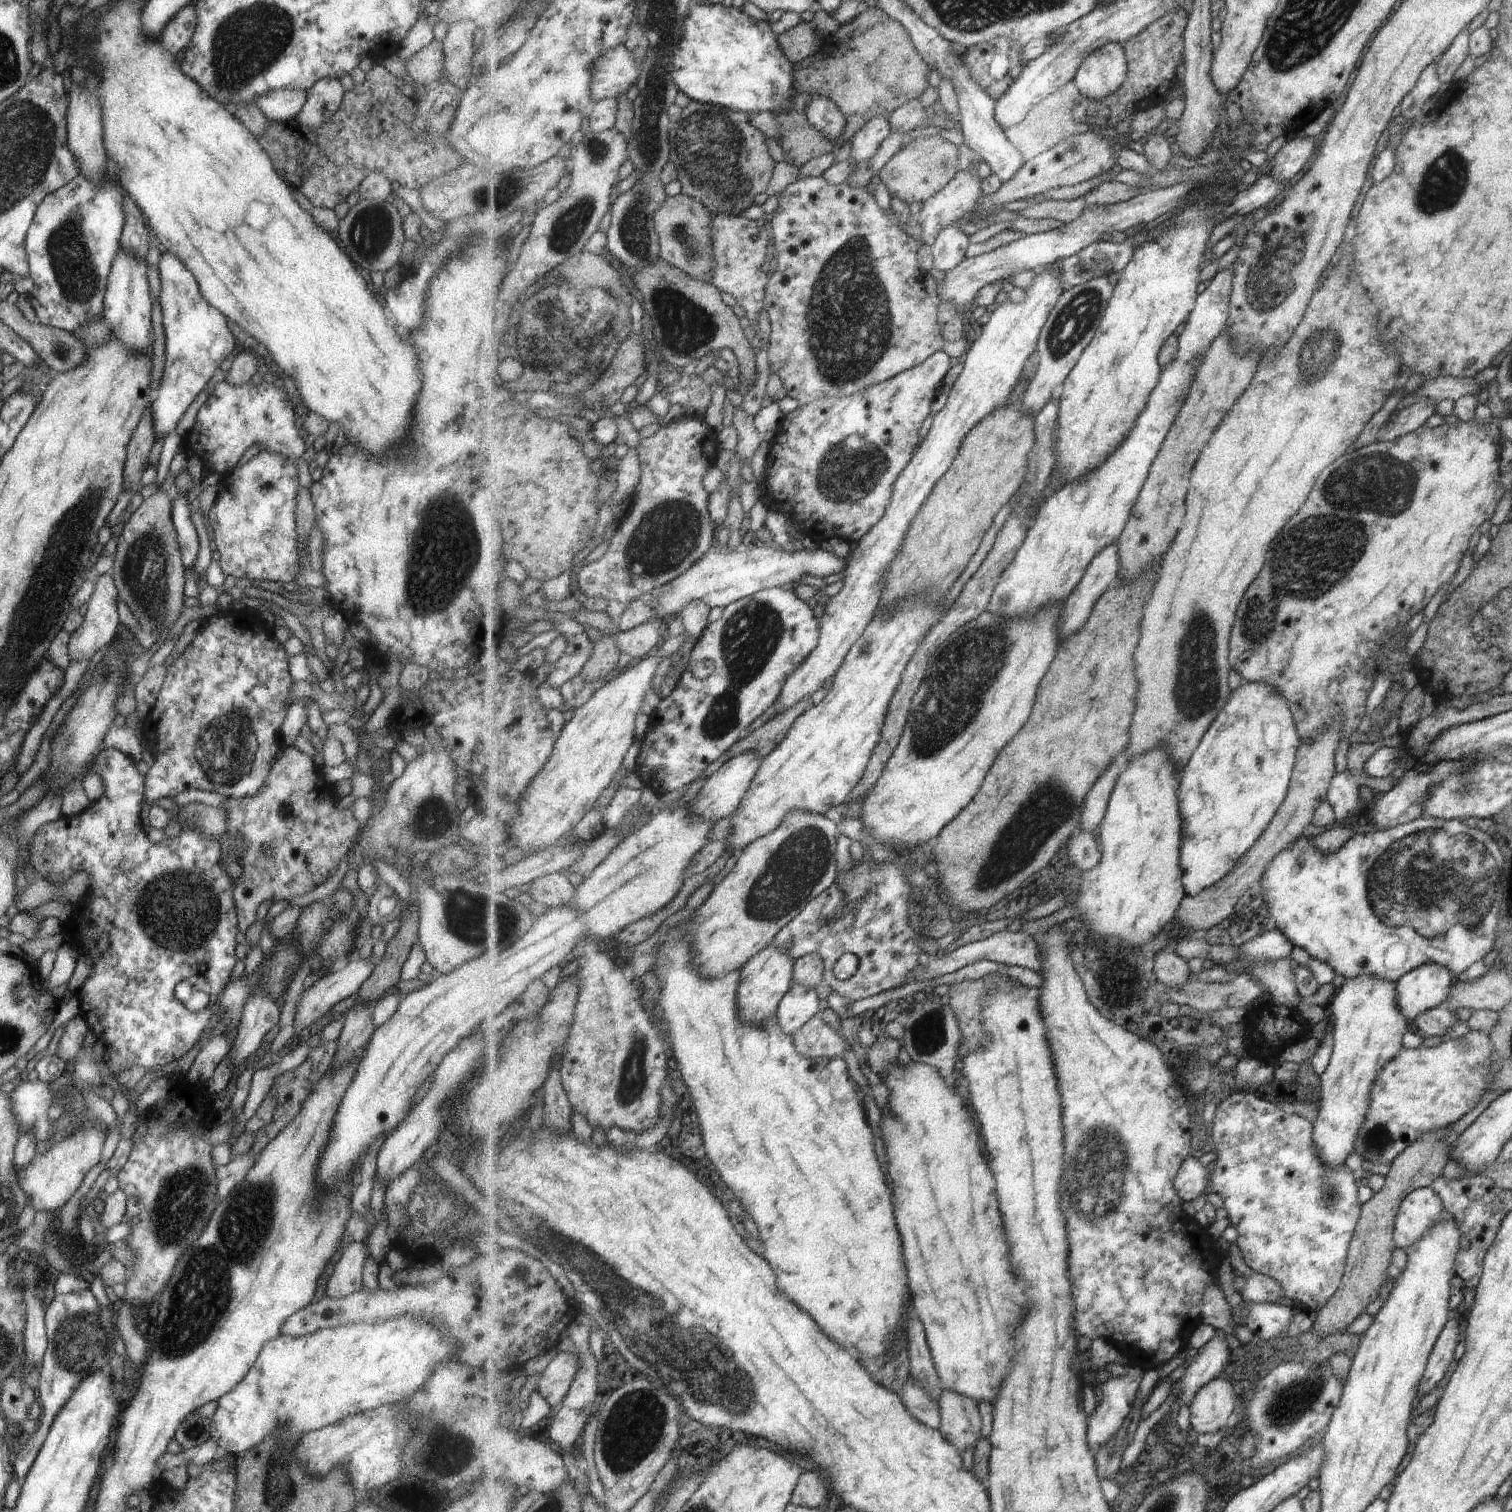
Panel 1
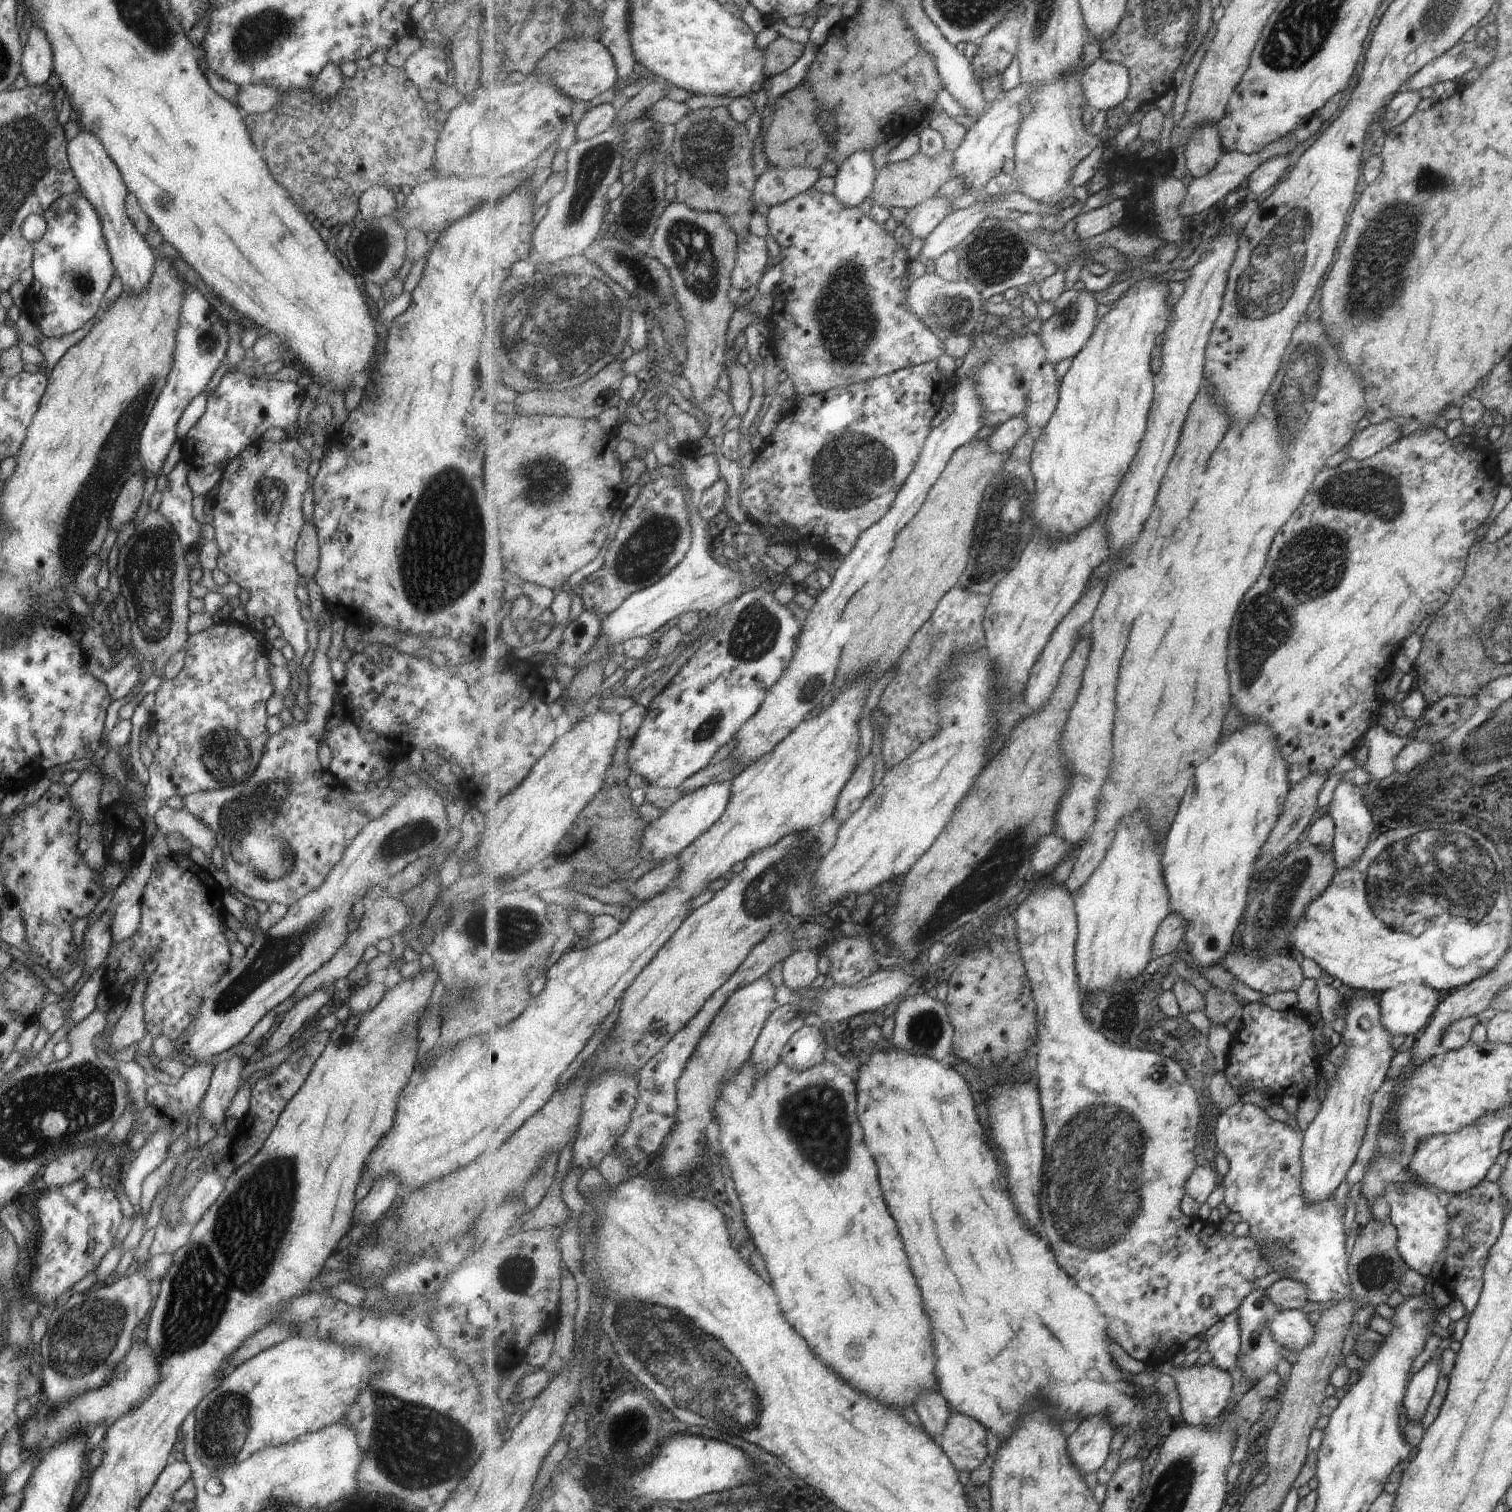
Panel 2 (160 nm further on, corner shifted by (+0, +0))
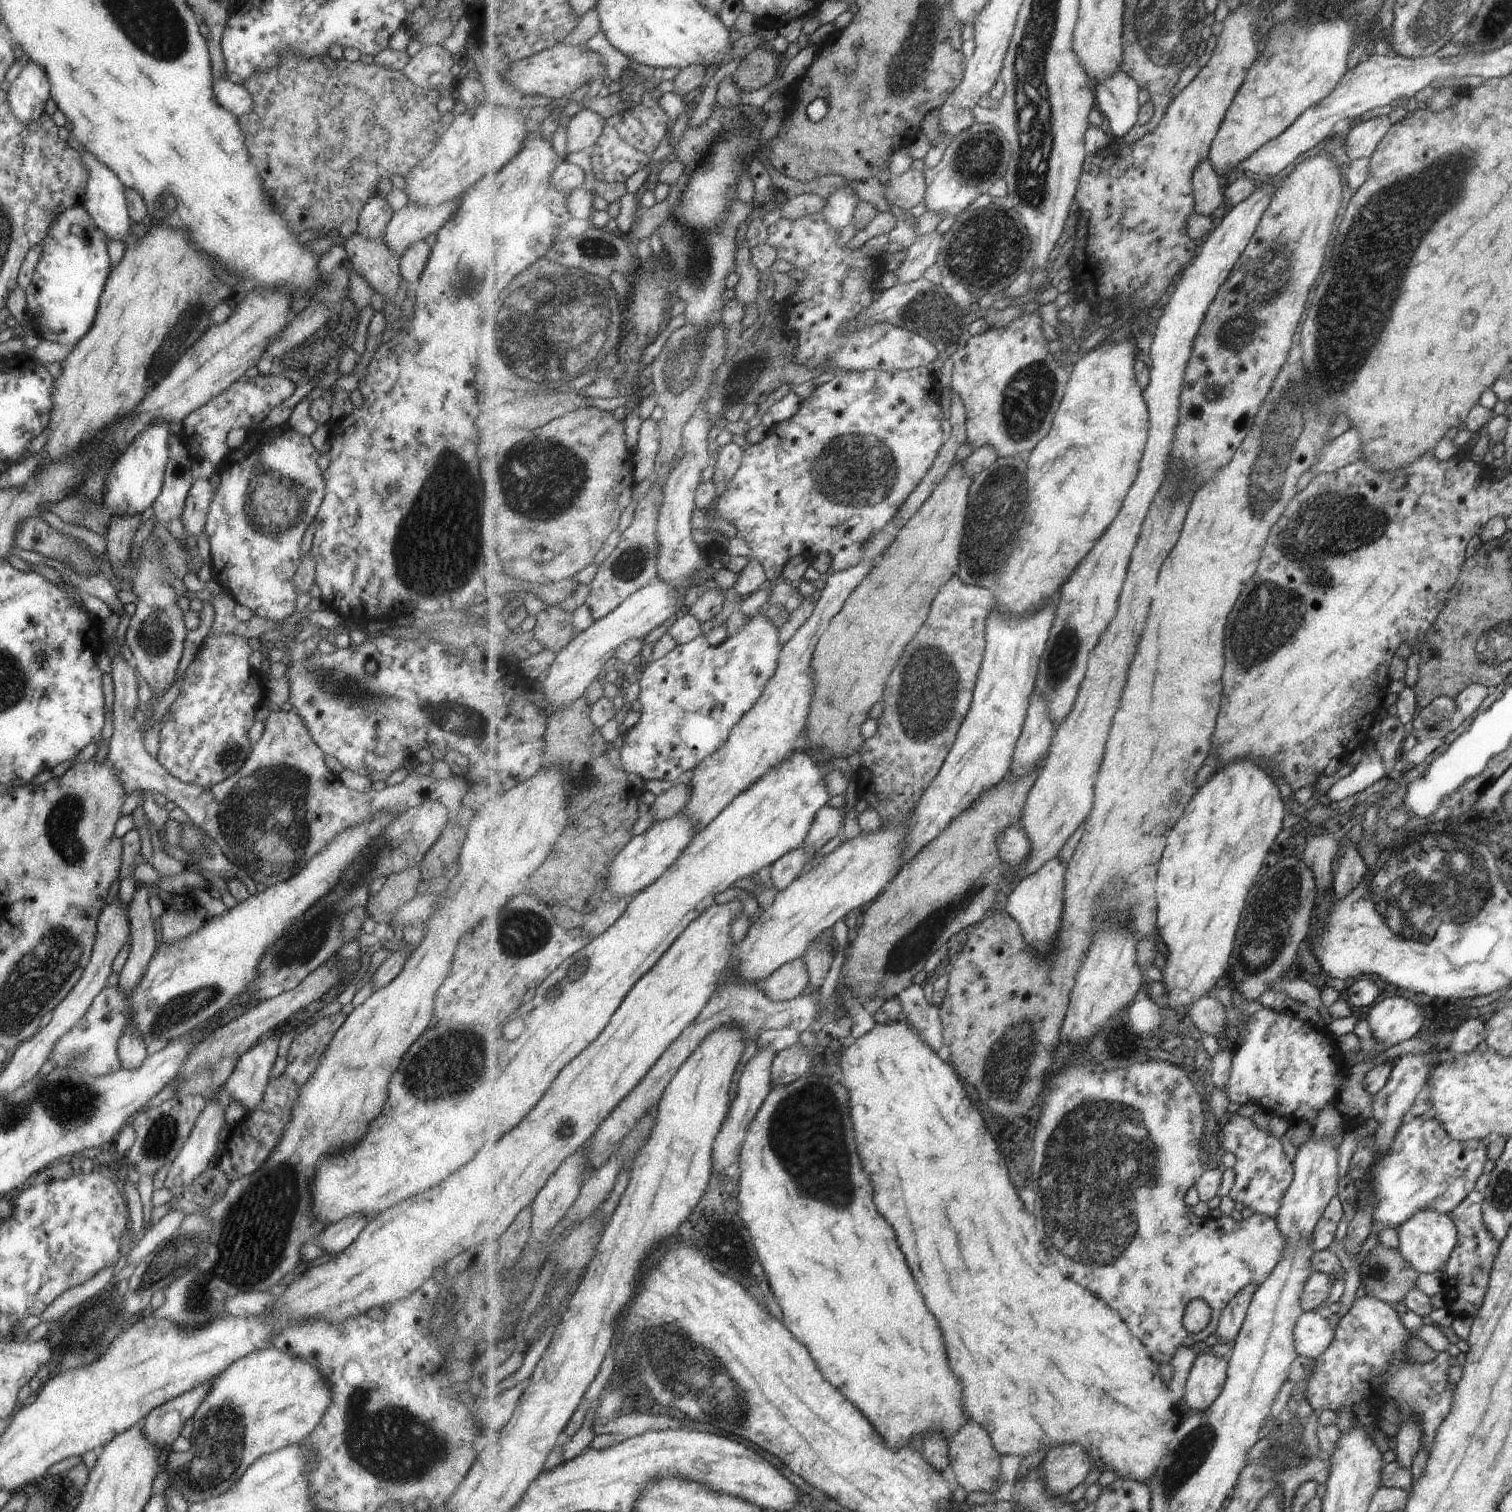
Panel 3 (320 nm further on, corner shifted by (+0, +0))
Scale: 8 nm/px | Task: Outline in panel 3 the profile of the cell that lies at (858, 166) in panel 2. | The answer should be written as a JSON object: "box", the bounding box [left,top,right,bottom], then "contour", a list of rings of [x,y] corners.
{"box":[822,188,859,231],"contour":[[[846,188],[835,191],[827,199],[825,208],[822,210],[828,224],[833,226],[830,229],[840,231],[847,224],[851,224],[859,202],[859,198]]]}

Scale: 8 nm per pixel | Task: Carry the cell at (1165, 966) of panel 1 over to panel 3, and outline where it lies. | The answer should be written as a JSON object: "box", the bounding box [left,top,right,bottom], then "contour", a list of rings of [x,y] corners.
{"box":[1188,997,1227,1044],"contour":[[[1201,997],[1195,1001],[1188,1012],[1201,1032],[1212,1035],[1221,1044],[1221,1038],[1227,1030],[1227,1016],[1223,1004],[1215,998]]]}

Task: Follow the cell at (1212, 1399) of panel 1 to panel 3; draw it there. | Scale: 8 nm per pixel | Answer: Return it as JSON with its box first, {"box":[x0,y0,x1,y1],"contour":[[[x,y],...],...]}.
{"box":[1180,1350,1228,1411],"contour":[[[1210,1350],[1197,1355],[1180,1402],[1185,1402],[1193,1411],[1209,1409],[1228,1380],[1228,1361],[1228,1356],[1217,1356]]]}

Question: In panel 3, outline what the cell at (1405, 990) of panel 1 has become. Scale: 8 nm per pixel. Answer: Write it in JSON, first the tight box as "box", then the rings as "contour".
{"box":[1365,995,1420,1050],"contour":[[[1410,995],[1383,997],[1371,1005],[1365,1021],[1375,1042],[1383,1044],[1385,1050],[1420,1032],[1420,1010],[1419,1003]]]}

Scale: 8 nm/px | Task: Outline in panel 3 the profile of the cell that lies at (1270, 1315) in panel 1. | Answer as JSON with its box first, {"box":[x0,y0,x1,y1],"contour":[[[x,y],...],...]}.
{"box":[1293,1311,1334,1360],"contour":[[[1305,1311],[1297,1318],[1293,1327],[1295,1352],[1299,1356],[1315,1360],[1331,1344],[1334,1329],[1323,1313]]]}

